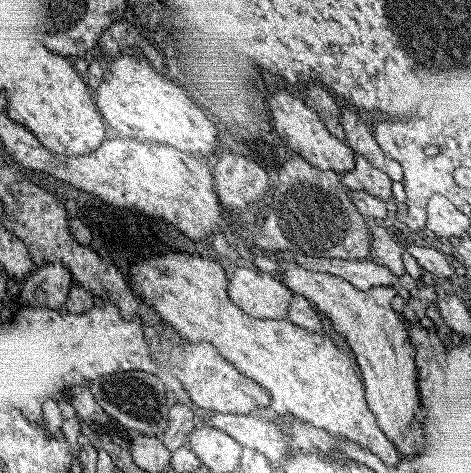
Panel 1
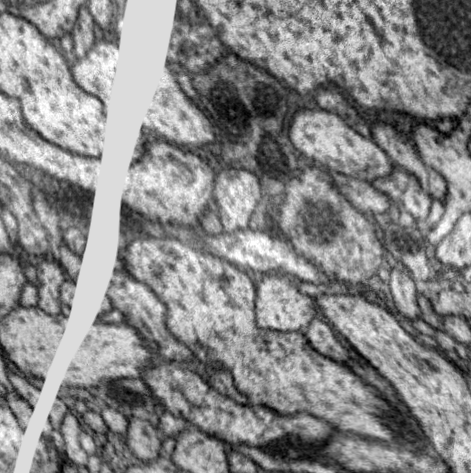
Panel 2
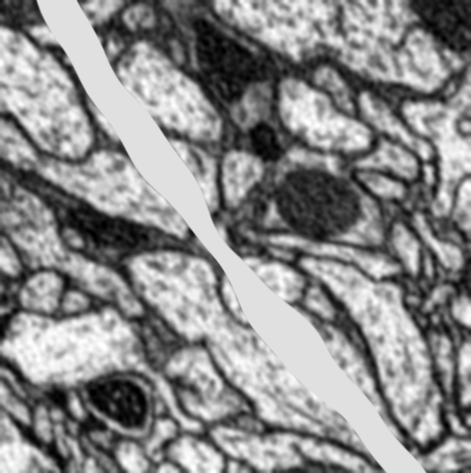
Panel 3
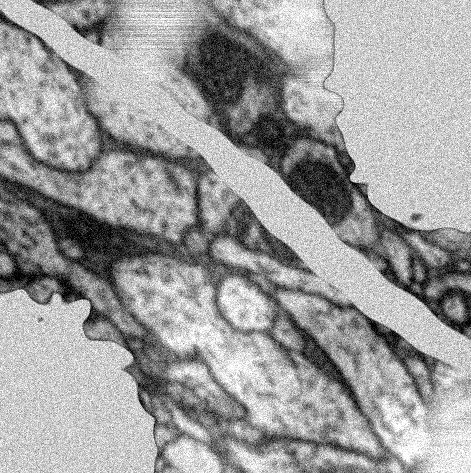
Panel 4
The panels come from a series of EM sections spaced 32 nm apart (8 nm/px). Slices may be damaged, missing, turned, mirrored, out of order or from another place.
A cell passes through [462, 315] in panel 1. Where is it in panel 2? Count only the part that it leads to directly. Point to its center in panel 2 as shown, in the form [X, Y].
[458, 328]

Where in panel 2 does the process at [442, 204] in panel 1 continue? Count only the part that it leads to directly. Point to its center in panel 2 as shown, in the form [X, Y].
[461, 248]

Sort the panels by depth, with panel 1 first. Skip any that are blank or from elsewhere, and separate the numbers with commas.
1, 3, 4, 2

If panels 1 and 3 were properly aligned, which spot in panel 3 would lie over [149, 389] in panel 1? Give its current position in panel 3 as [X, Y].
[139, 394]

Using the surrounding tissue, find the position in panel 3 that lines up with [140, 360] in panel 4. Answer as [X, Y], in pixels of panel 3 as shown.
[146, 349]

